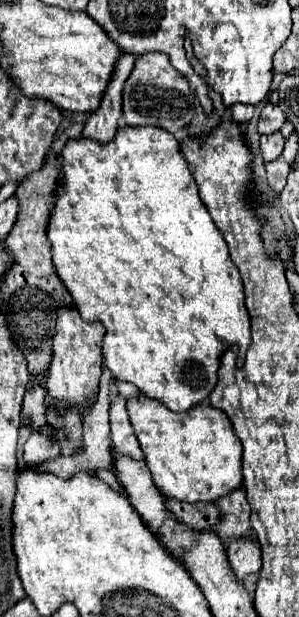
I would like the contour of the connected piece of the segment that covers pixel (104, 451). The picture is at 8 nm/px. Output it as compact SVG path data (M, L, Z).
M104 366L102 368L102 378L100 378L100 392L98 392L98 402L96 406L92 406L84 416L82 416L82 446L78 452L74 452L72 456L60 456L54 460L48 460L36 468L44 468L44 470L52 470L54 474L62 476L62 478L70 478L76 472L88 472L88 470L110 470L112 474L116 474L114 468L114 450L112 450L112 442L110 442L110 426L108 426L108 410L110 410L110 380L112 380L112 372Z

